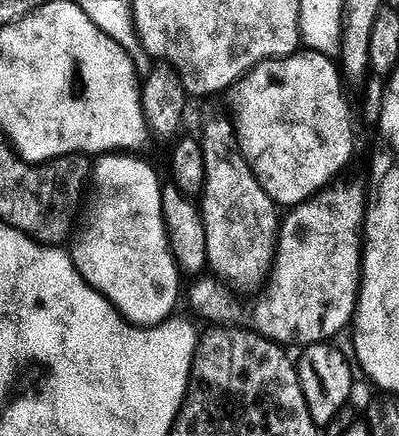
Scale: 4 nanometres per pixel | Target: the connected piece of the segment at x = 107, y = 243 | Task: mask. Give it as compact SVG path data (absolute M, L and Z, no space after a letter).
M117 151L101 156L93 164L90 178L92 206L88 209L84 226L81 229L79 226L71 242L70 256L74 267L80 272L82 279L86 279L91 289L100 292L133 325L147 327L160 325L177 312L176 304L179 301L181 304L182 301L182 270L176 264L172 249L168 246L168 232L162 215L163 182L142 158L136 156L140 155Z

